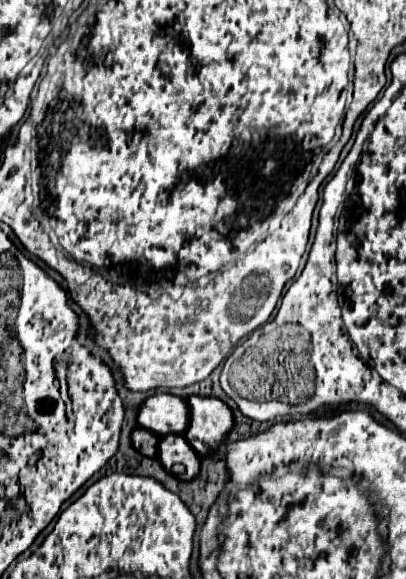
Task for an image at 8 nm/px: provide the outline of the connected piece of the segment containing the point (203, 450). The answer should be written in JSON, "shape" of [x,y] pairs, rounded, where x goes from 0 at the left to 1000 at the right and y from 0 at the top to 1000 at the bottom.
{"shape":[[[470,682],[466,699],[466,737],[456,744],[461,765],[485,786],[510,786],[534,775],[549,755],[574,741],[569,706],[530,686]]]}

